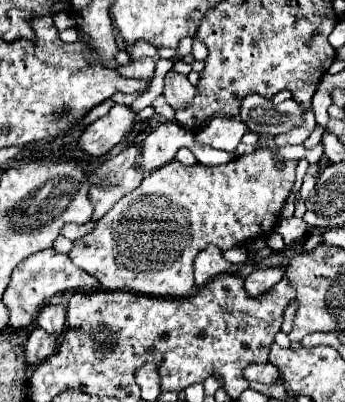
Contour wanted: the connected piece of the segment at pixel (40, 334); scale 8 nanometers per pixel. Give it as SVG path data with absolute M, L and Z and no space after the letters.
M34 327L26 345L24 345L24 357L26 357L26 365L40 365L42 361L46 361L50 357L50 353L54 353L54 343L56 339L50 337L44 329Z

